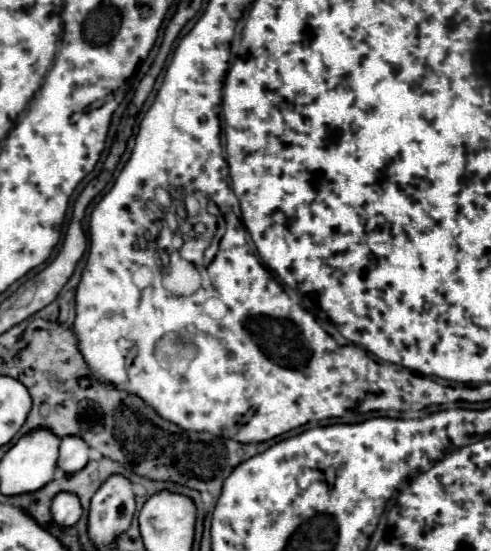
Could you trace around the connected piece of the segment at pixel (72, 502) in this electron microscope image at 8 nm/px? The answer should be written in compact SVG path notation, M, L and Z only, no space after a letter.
M58 493L52 501L50 507L52 519L62 525L62 527L72 527L80 515L82 515L82 507L80 507L80 499L76 495L70 493Z

